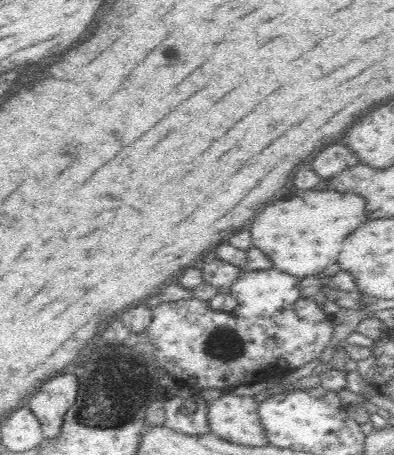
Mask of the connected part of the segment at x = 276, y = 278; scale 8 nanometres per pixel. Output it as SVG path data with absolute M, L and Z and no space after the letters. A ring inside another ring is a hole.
M274 267L267 270L246 270L240 273L238 279L229 290L237 300L238 305L248 306L250 310L258 315L262 308L285 306L292 301L296 303L297 299L301 297L299 286L302 281L302 278L295 277L289 273L282 273L282 271Z

